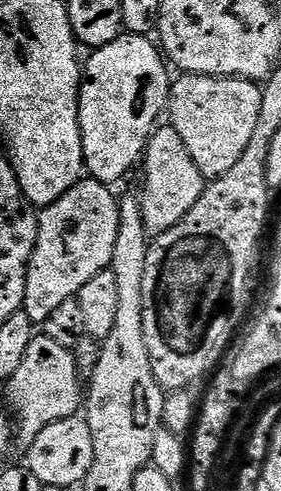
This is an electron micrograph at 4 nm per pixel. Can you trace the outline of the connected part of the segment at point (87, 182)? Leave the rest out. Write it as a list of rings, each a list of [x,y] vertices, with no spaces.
[[[85,176],[75,183],[59,200],[40,211],[37,220],[37,243],[33,255],[29,258],[29,271],[25,277],[25,305],[23,314],[31,321],[43,324],[51,312],[59,304],[69,298],[76,298],[77,294],[91,280],[91,276],[99,276],[99,272],[110,269],[115,256],[115,242],[119,236],[119,205],[118,195],[113,195],[108,185],[96,182],[93,178]]]

